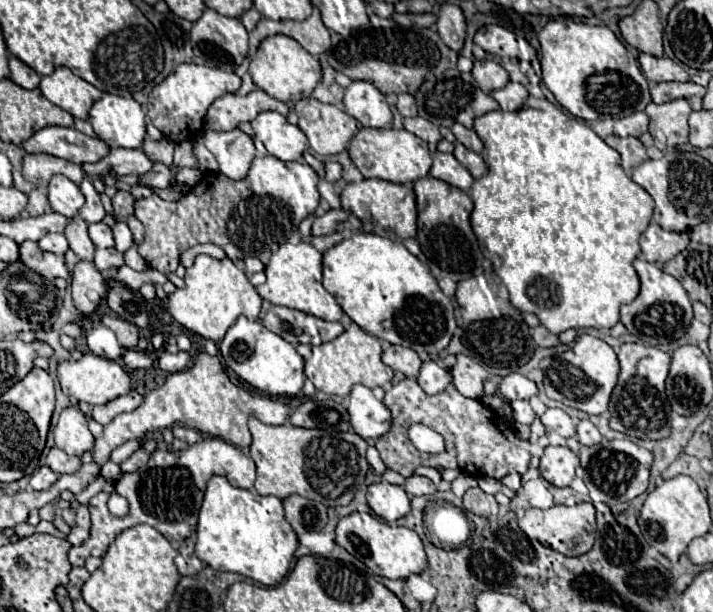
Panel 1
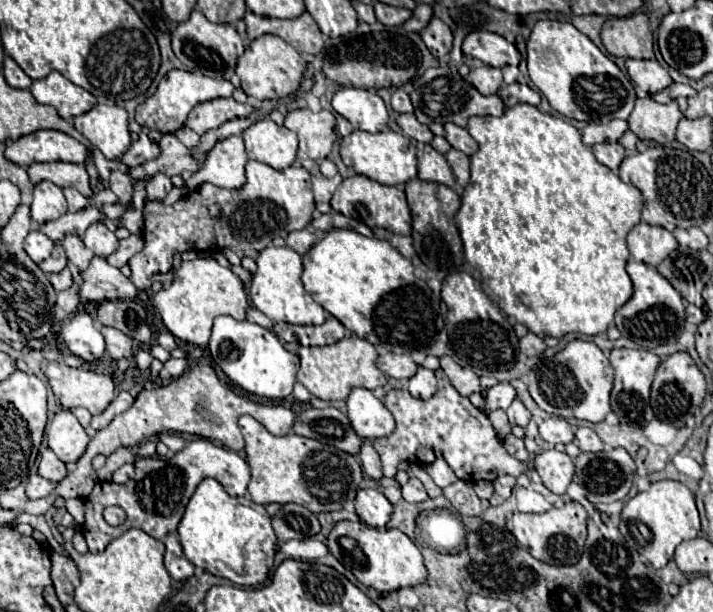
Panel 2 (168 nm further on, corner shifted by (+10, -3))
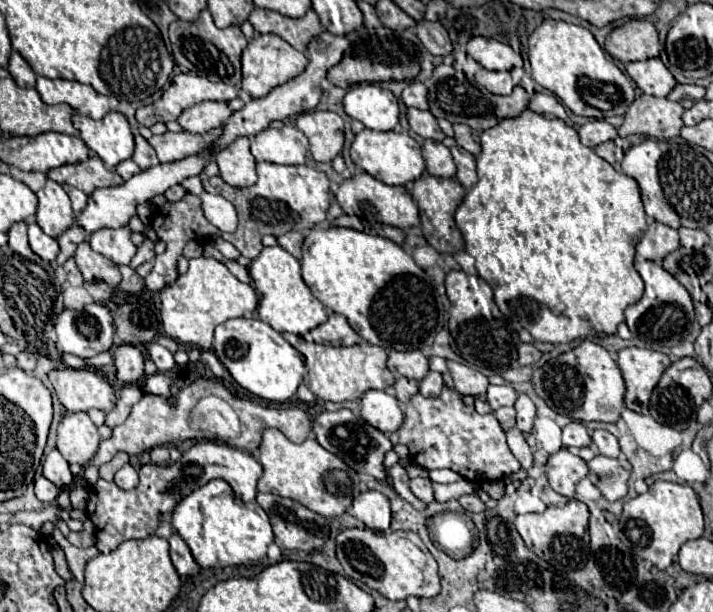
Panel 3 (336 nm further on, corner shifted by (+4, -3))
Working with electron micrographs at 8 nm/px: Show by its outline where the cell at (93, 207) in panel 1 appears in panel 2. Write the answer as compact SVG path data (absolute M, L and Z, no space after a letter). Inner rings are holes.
M64 189L64 197L68 201L68 211L80 209L80 205L88 205L88 199L82 193L78 193L76 189Z

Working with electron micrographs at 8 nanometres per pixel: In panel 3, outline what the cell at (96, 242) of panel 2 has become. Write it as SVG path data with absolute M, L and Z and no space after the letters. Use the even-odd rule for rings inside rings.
M100 229L90 237L90 245L94 251L102 253L116 265L130 263L136 253L136 245L130 241L130 229Z

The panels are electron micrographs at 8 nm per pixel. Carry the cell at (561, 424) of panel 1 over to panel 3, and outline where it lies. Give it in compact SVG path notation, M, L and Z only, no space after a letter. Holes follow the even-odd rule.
M570 421L566 427L562 427L562 443L564 447L588 447L592 443L584 423Z

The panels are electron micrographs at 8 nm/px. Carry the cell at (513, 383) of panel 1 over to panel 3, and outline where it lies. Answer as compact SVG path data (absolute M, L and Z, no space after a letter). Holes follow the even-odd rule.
M488 385L488 405L492 411L504 407L504 405L514 405L518 399L518 393L514 391L512 385Z

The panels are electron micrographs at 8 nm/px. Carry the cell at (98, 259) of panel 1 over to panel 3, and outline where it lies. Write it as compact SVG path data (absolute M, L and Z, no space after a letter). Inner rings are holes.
M144 237L142 245L138 247L136 255L134 255L134 257L132 257L132 261L130 261L130 267L132 267L132 269L136 269L138 265L142 265L144 261L150 261L152 257L154 257L154 241L152 241L152 239L148 239L148 237Z

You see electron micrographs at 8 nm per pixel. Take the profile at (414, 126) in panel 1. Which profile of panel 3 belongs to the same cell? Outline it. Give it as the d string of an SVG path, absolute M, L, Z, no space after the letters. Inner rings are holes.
M410 107L408 109L408 123L410 123L410 129L424 139L434 139L434 141L444 139L444 133L438 127L438 123L430 111L420 111L420 109Z

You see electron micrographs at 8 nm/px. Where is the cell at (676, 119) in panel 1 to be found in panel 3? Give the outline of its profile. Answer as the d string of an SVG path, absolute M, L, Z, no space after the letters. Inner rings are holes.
M640 95L626 111L624 123L618 128L620 137L628 135L644 135L644 137L656 137L656 139L676 139L682 129L682 113L684 107L676 101L670 99L660 99L660 97L650 97L650 95Z

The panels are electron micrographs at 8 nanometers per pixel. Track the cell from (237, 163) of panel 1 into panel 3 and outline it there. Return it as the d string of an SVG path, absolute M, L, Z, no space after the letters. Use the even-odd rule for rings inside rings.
M246 137L236 139L230 147L216 155L220 177L232 187L250 187L256 183L254 157L250 153L250 141Z

